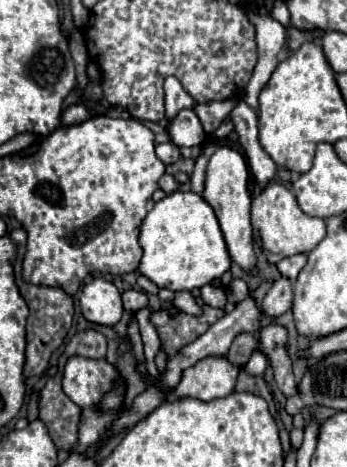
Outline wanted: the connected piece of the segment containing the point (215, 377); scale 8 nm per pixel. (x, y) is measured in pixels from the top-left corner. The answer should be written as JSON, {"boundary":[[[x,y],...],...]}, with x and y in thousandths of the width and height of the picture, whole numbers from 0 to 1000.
{"boundary":[[[591,764],[527,799],[522,820],[504,833],[504,850],[562,850],[579,859],[614,859],[671,842],[689,790],[648,764]]]}

